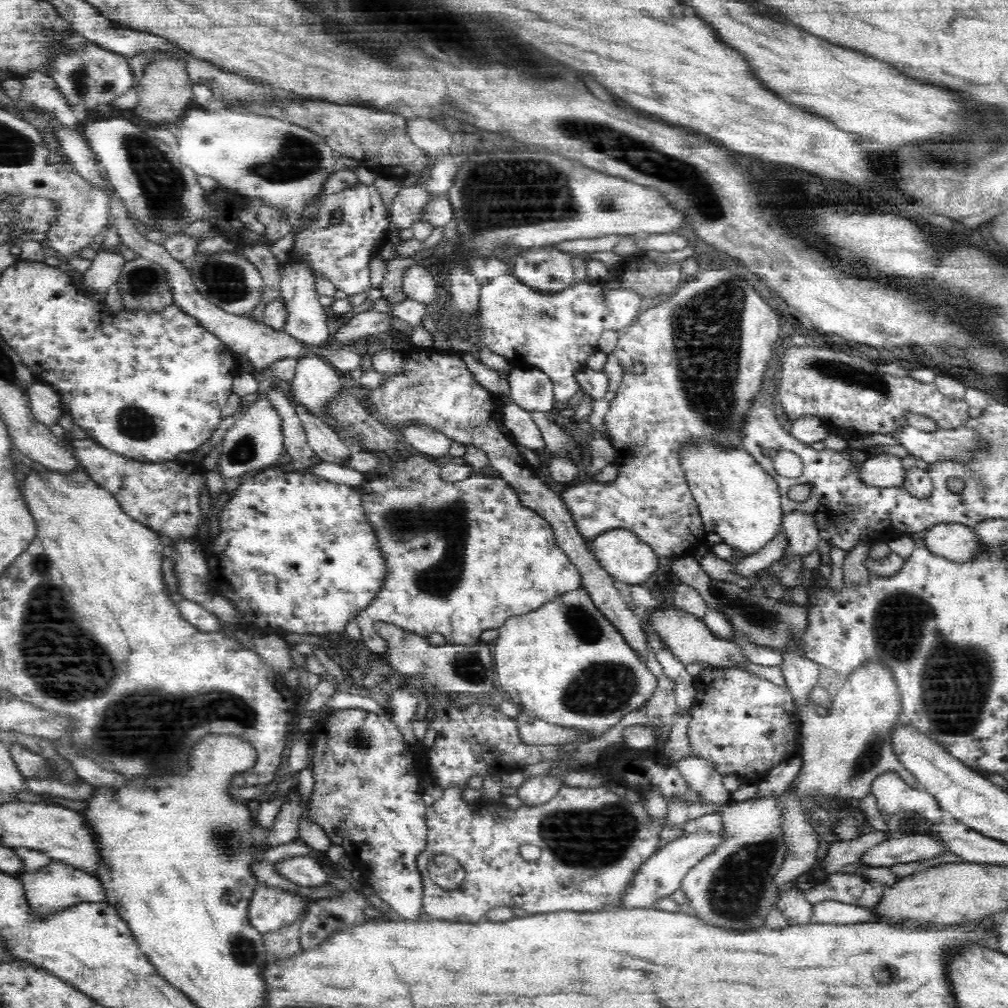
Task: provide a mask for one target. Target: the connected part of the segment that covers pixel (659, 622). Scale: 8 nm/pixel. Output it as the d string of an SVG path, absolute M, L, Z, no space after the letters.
M666 608L666 612L662 614L654 614L654 629L658 634L663 637L666 644L672 649L672 652L684 664L688 662L707 662L708 668L726 667L728 668L731 663L746 661L743 658L743 653L739 650L734 643L727 640L718 640L716 637L711 636L708 628L694 617L686 617L676 613L672 608Z

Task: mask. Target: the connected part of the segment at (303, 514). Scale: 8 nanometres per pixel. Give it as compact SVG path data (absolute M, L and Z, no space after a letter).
M277 464L265 467L263 470L244 474L244 480L240 486L231 492L232 498L224 504L224 508L218 514L218 534L207 543L204 548L205 559L210 567L206 586L210 595L218 595L230 603L234 613L238 615L237 622L232 625L233 629L244 630L250 636L276 635L285 641L284 636L330 636L330 634L342 634L346 632L346 626L350 620L357 619L361 612L373 604L373 600L381 594L388 581L389 568L386 565L385 554L382 553L380 540L374 532L374 526L366 515L365 502L362 501L361 493L345 484L336 484L322 478L313 472L294 472Z

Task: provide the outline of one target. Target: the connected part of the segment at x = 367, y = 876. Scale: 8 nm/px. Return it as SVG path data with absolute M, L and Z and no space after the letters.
M338 708L327 714L313 730L305 732L307 742L310 746L310 765L313 772L314 784L312 792L308 794L306 803L303 804L305 815L320 828L324 830L326 837L332 841L334 846L342 848L346 856L351 861L353 870L359 871L359 886L370 886L372 892L390 908L397 913L401 918L408 920L416 920L419 917L420 908L422 908L424 881L421 872L418 870L418 857L425 851L429 843L429 828L427 825L427 816L429 806L422 801L422 793L425 788L422 787L422 779L425 779L428 774L425 770L424 763L419 762L418 752L416 749L404 741L402 732L398 730L398 726L392 723L388 718L382 718L373 712L362 708Z

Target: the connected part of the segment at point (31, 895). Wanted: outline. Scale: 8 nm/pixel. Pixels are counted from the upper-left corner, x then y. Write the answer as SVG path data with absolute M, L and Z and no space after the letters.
M50 861L42 868L34 868L18 874L18 878L24 885L27 899L37 912L52 912L80 903L104 902L102 899L102 887L98 886L98 879L85 870L76 868L71 864L60 861Z

